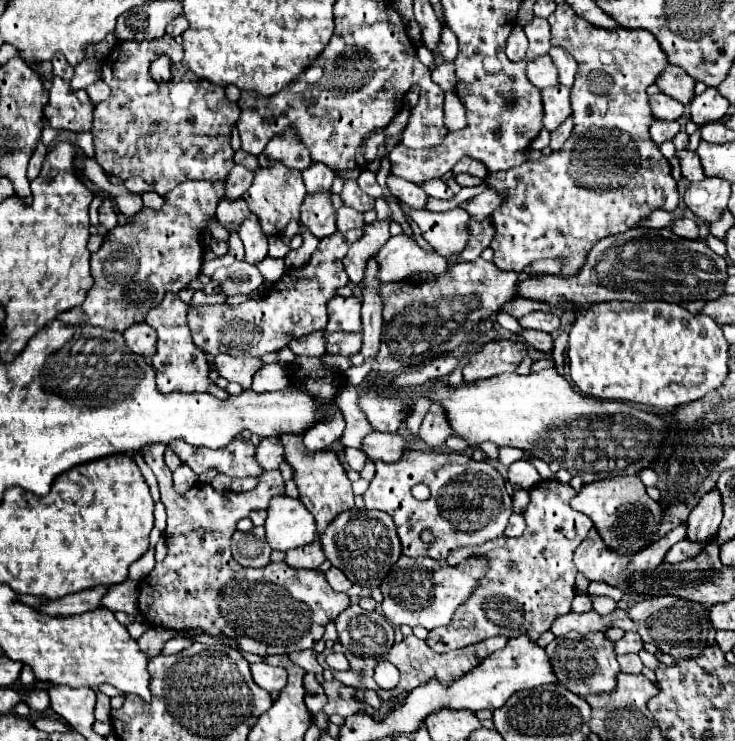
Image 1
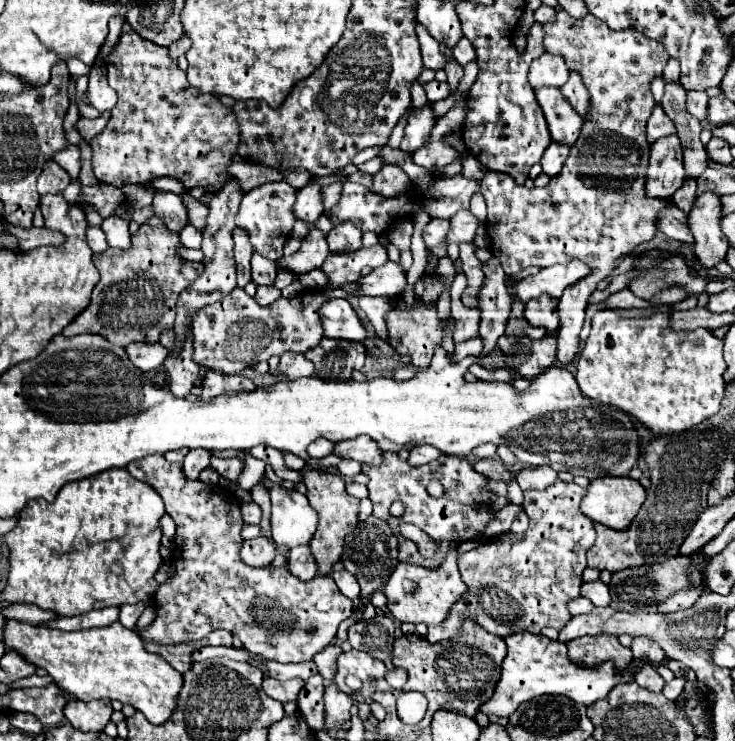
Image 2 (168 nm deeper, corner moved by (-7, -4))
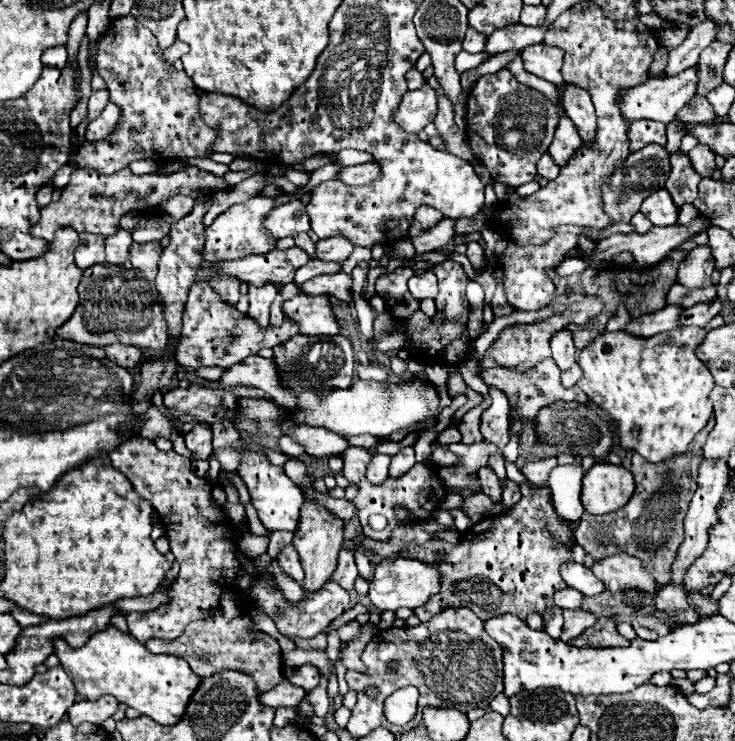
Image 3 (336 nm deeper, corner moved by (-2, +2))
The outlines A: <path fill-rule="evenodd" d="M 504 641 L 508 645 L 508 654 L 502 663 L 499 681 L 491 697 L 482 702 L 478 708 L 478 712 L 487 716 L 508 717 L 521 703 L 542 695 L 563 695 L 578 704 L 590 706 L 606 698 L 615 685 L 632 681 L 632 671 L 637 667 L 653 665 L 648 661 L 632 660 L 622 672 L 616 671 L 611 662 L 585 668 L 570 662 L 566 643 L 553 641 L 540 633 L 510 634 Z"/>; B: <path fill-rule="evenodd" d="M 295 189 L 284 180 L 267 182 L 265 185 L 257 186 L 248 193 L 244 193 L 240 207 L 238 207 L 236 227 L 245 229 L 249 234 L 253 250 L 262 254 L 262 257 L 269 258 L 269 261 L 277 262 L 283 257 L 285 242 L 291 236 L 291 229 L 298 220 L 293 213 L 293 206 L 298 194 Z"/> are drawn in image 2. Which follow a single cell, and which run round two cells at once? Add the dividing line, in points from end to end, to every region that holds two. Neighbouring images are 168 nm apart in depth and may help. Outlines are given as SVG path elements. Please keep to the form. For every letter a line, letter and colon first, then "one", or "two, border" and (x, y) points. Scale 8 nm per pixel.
A: one
B: one

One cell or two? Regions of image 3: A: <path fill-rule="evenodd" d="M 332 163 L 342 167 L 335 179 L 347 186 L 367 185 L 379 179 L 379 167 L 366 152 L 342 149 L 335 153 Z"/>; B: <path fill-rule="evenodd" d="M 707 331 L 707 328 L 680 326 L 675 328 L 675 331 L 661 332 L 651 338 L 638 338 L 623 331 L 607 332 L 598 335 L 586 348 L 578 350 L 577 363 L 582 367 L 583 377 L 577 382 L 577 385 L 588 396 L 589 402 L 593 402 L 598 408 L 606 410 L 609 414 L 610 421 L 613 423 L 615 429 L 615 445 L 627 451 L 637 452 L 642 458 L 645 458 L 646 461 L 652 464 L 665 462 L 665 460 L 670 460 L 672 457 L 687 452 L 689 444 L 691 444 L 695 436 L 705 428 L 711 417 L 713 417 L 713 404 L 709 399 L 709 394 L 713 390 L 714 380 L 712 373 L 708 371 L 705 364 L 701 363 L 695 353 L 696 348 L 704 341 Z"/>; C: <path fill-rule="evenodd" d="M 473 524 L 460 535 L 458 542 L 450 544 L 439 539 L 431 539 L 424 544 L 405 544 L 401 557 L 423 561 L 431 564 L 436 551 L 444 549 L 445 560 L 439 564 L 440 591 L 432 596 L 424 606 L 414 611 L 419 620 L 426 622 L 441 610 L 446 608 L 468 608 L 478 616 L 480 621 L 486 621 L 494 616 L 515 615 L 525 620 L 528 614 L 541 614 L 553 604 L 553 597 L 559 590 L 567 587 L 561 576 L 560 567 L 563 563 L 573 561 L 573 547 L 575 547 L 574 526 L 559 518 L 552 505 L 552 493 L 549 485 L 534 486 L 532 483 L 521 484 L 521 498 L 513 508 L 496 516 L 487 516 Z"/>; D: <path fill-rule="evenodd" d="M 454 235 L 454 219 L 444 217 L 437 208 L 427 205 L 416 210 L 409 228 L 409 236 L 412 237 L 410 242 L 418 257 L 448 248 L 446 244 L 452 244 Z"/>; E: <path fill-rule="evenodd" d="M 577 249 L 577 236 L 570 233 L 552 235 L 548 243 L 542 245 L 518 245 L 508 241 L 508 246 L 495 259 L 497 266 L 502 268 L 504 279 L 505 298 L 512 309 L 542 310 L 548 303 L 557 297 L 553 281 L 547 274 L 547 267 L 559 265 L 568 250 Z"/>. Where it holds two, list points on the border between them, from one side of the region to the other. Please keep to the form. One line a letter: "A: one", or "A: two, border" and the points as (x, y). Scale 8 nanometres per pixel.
A: two, border (372, 162), (366, 161), (342, 167)
B: one
C: one
D: two, border (444, 217), (425, 231), (412, 237)
E: one

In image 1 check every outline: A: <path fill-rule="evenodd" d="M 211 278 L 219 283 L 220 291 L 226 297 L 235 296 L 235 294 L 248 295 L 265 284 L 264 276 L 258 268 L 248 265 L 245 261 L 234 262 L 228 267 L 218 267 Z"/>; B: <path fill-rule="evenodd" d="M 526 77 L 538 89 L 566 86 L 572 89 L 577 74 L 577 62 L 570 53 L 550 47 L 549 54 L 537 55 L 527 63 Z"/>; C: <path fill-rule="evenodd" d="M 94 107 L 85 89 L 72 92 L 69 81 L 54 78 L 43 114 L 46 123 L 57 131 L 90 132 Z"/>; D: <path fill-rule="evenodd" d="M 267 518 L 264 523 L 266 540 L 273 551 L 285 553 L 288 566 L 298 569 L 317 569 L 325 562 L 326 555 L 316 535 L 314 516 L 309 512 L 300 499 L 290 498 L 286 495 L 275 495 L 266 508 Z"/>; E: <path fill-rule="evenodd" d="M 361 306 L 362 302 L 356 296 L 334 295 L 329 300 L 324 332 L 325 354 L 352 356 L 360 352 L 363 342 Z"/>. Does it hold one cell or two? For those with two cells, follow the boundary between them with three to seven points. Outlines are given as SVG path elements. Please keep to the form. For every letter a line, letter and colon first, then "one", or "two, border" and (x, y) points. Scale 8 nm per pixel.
A: one
B: two, border (549, 54), (557, 69), (559, 84)
C: one
D: two, border (317, 539), (306, 545), (293, 547), (284, 552)
E: two, border (325, 332), (343, 332), (360, 333)

